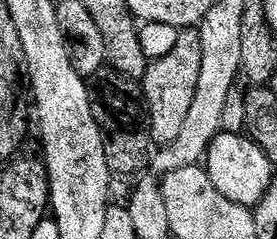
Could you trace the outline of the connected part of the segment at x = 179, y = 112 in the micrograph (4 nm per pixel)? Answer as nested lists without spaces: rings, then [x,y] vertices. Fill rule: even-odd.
[[[197,29],[179,30],[179,42],[167,57],[159,57],[150,62],[145,71],[143,90],[145,103],[149,107],[149,128],[153,134],[154,144],[167,145],[179,137],[191,101],[195,101],[195,89],[199,86],[199,69],[203,66],[203,45],[201,33]]]

